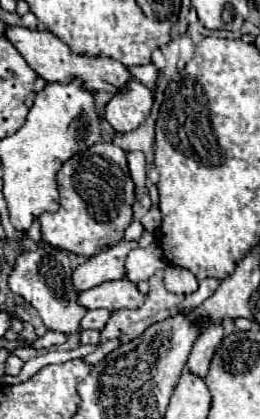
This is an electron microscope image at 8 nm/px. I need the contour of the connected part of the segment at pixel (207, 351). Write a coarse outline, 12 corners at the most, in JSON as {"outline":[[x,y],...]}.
{"outline":[[234,319],[210,323],[192,347],[188,371],[206,377],[210,359]]}

